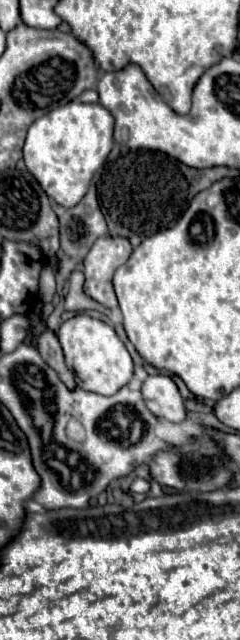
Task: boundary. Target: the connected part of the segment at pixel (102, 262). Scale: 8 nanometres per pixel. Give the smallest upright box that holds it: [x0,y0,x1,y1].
[83,236,133,310]

